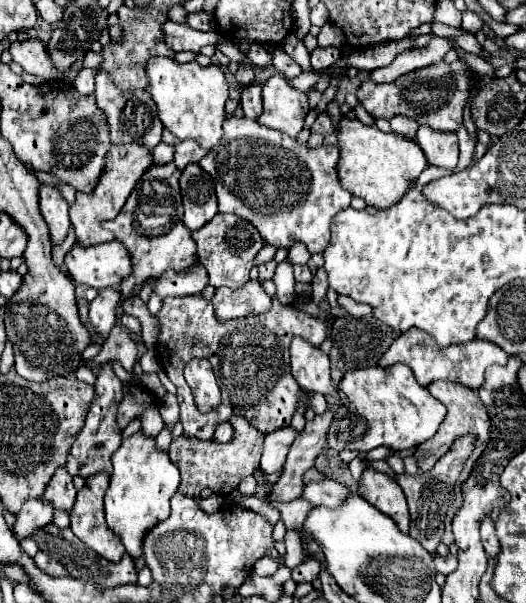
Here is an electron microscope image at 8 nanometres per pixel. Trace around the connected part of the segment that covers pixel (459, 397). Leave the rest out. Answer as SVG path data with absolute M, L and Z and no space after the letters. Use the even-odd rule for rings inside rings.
M438 380L438 382L432 382L426 390L428 390L438 402L442 402L448 412L446 412L446 418L444 418L440 430L438 430L430 440L426 440L422 446L416 448L414 458L416 458L420 464L426 462L428 456L440 458L440 456L450 448L450 444L454 442L456 436L472 434L472 432L478 436L478 442L476 442L476 450L474 450L474 452L476 452L476 454L478 454L478 452L484 452L484 448L486 448L488 442L490 442L490 420L488 420L488 412L486 412L486 408L484 408L480 396L478 396L474 390L470 390L470 388L462 386L462 384L444 382L444 380L442 380L442 382L440 382L440 380ZM472 420L474 420L474 428L472 428Z

